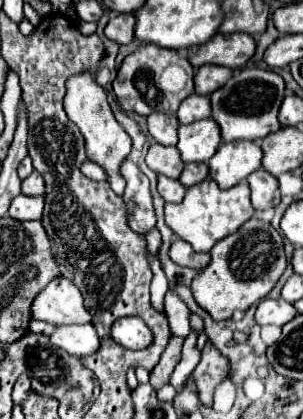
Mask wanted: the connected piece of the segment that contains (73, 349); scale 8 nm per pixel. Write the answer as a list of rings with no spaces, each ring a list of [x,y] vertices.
[[[92,323],[84,325],[68,325],[68,327],[56,327],[48,335],[50,343],[64,349],[70,355],[84,357],[94,351],[98,351],[98,335]]]

